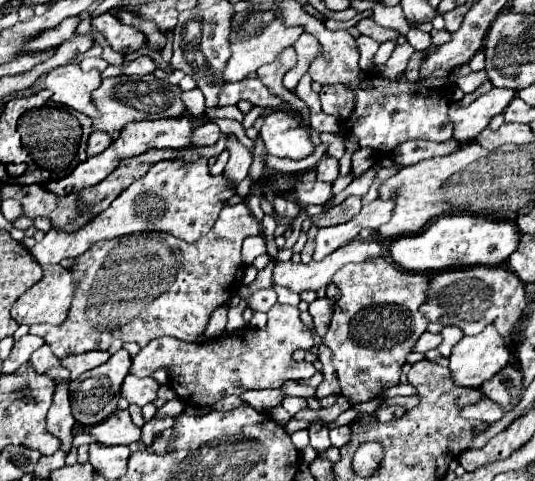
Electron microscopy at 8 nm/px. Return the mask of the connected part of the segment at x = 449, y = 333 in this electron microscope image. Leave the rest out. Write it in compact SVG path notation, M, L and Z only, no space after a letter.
M444 327L440 331L440 335L442 335L442 343L438 345L438 351L440 351L442 357L450 357L452 347L464 337L464 333L458 327Z

